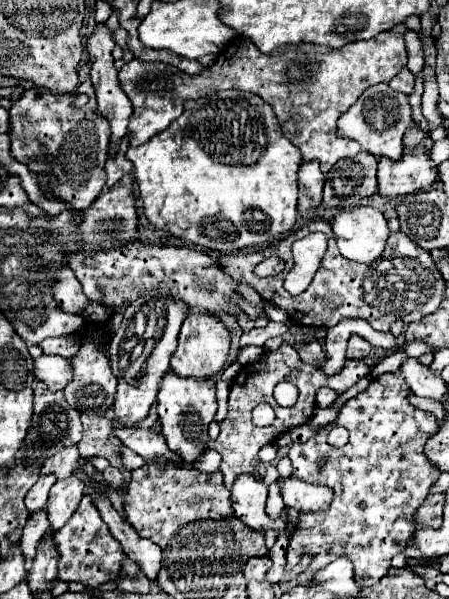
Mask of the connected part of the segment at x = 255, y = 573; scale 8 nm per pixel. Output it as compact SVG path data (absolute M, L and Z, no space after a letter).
M251 557L251 559L247 559L245 569L243 569L245 579L255 579L255 581L265 579L265 573L267 573L269 567L271 567L269 557Z

